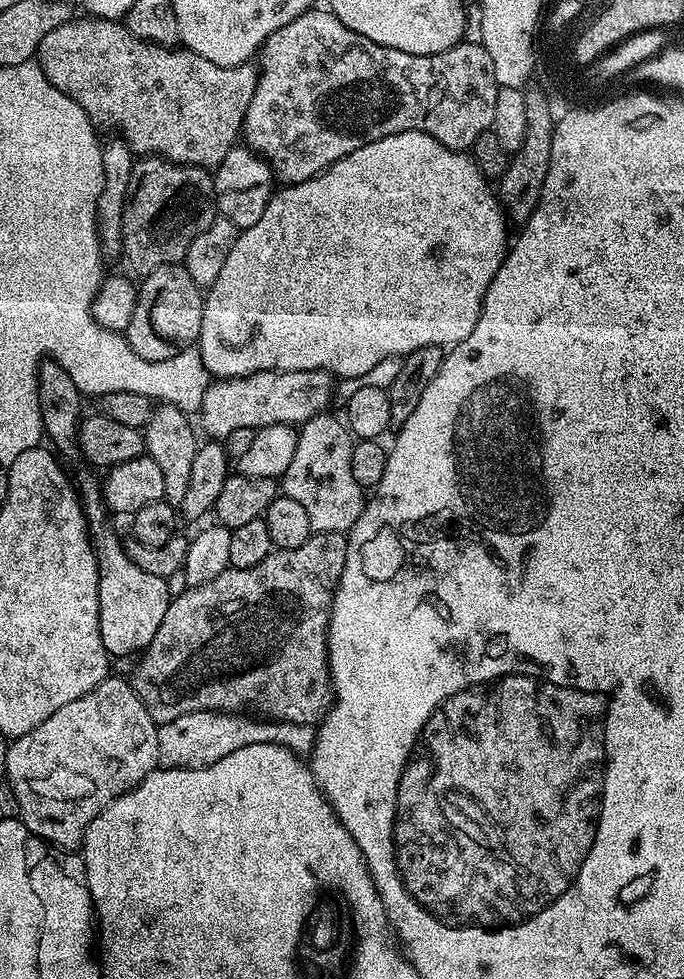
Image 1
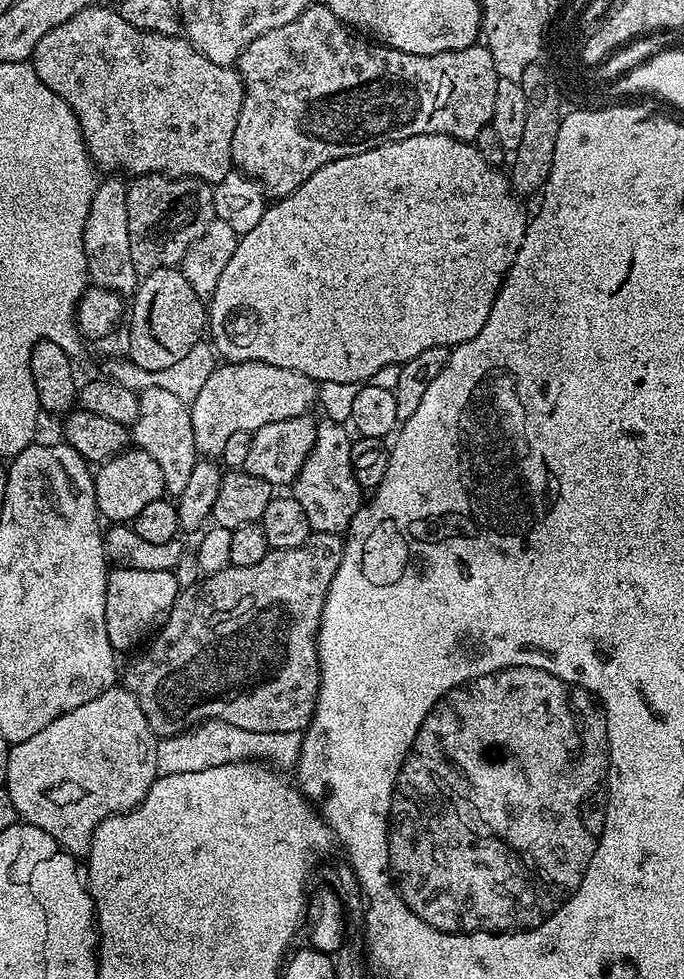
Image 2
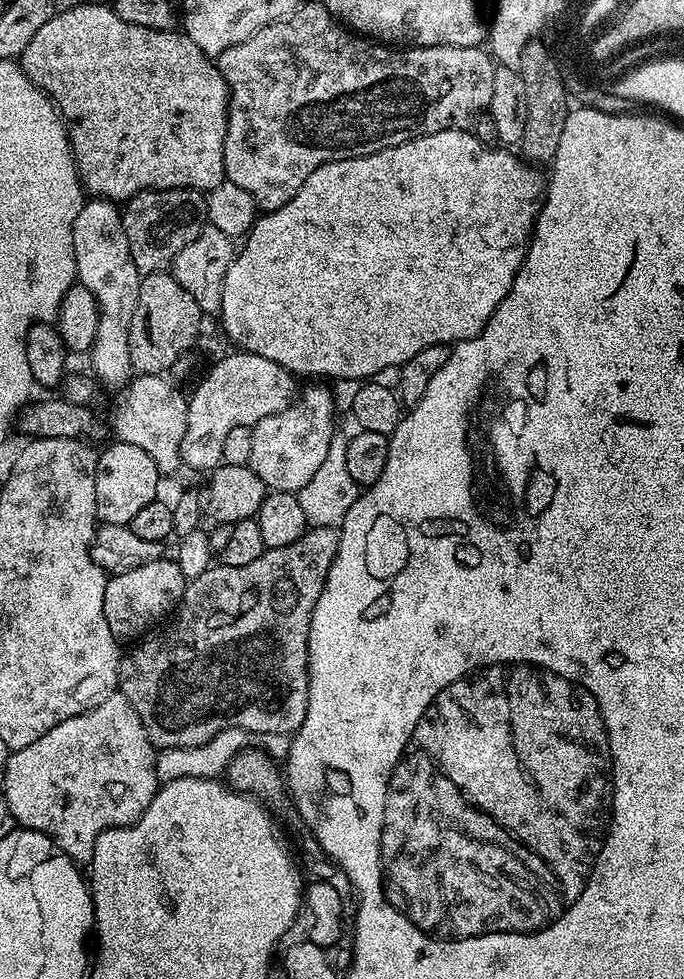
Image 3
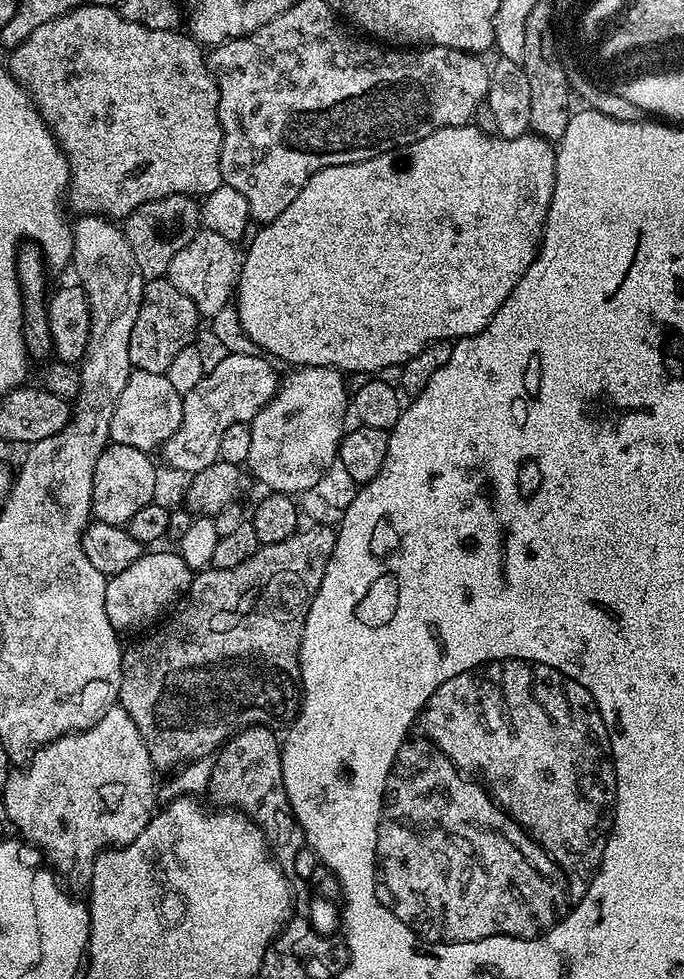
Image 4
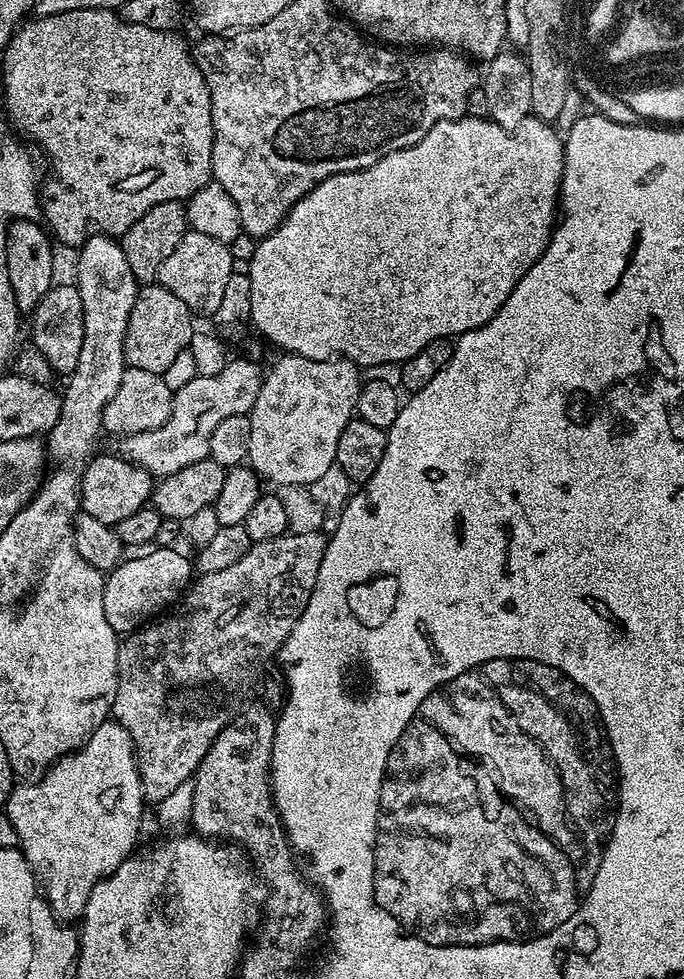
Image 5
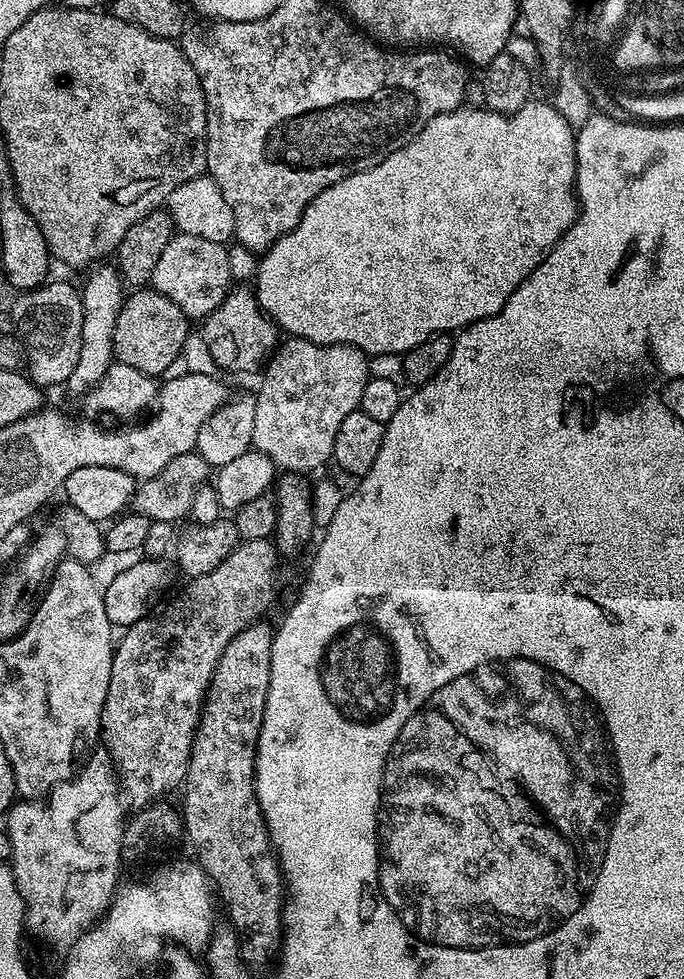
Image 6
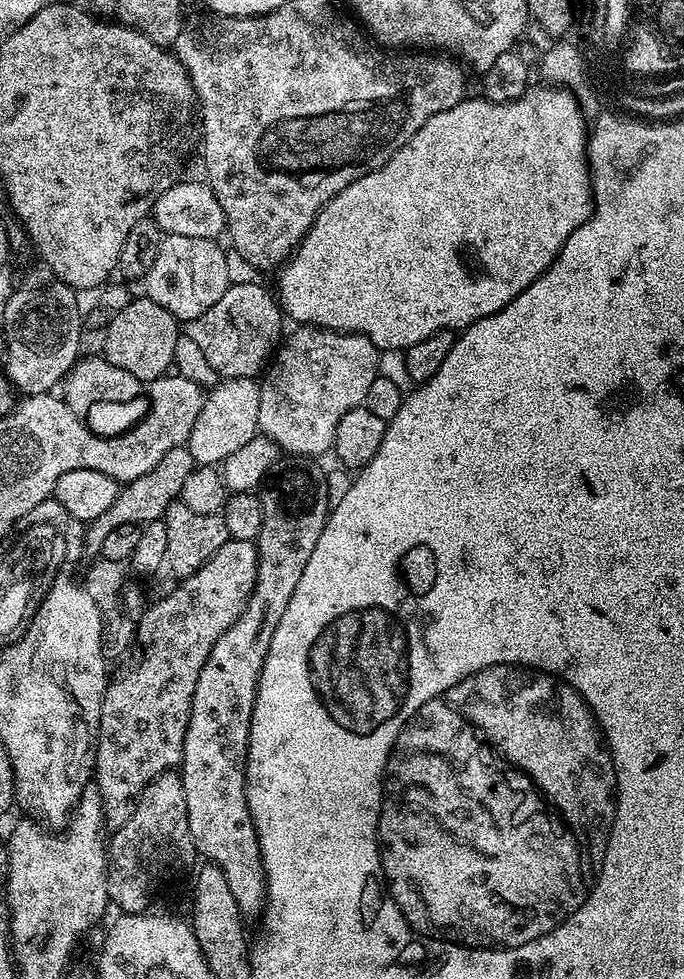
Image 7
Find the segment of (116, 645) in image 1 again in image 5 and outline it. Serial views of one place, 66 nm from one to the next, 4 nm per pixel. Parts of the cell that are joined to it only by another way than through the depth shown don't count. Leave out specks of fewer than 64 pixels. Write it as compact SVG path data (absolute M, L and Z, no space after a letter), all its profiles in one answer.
M156 546L151 550L132 554L107 573L102 594L102 606L106 610L106 622L117 634L131 634L159 617L167 604L175 605L193 583L194 564L179 552L176 546Z

